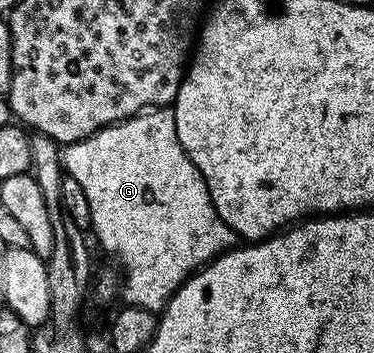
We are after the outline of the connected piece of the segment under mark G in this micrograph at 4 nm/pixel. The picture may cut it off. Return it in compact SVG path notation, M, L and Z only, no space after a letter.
M148 109L123 123L103 127L88 139L66 144L61 154L64 172L85 189L91 210L90 230L123 266L121 299L123 295L126 306L162 312L189 276L236 246L235 231L221 221L197 165L177 137L174 110Z

